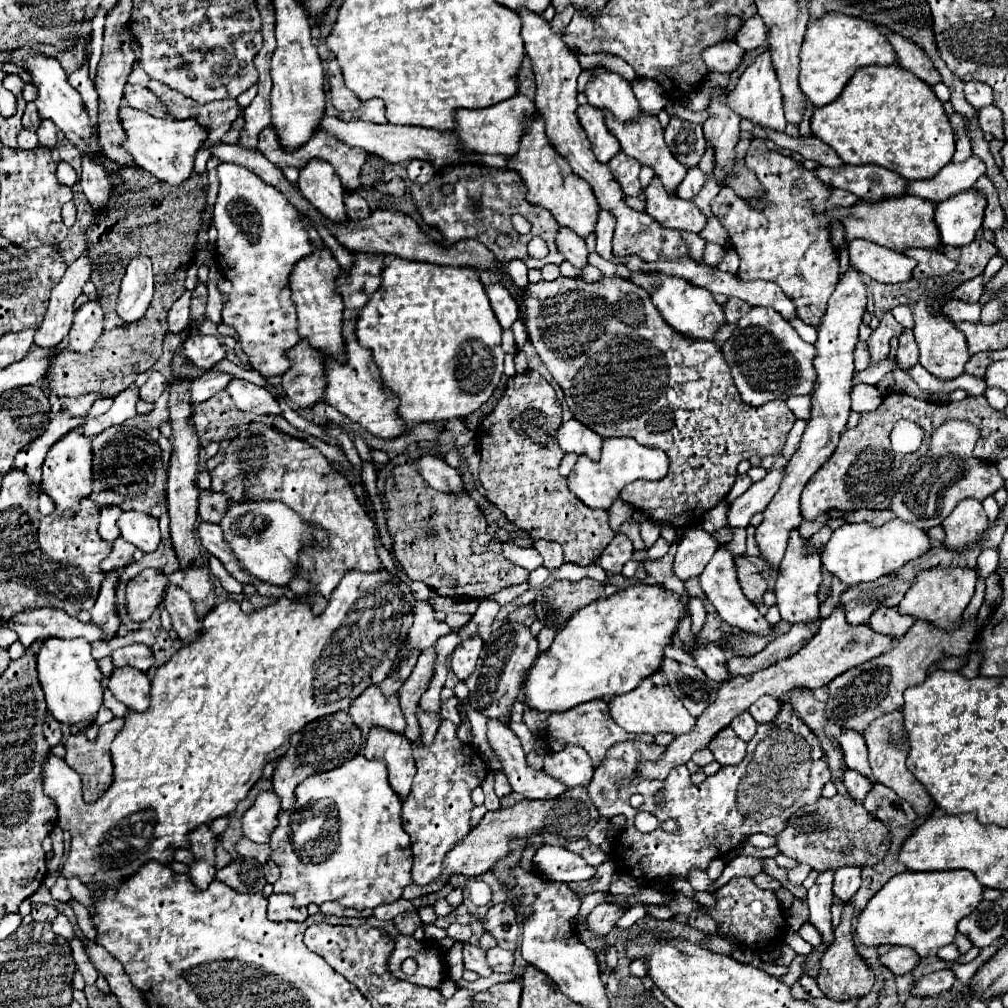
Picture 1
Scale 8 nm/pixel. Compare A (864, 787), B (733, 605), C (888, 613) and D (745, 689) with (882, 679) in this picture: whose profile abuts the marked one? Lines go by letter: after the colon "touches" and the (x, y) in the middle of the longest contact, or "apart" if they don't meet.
A: apart
B: apart
C: touches (907, 632)
D: touches (862, 663)

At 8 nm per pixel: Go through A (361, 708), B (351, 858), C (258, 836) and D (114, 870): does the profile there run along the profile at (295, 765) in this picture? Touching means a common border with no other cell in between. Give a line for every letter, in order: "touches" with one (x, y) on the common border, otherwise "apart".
A: touches (355, 723)
B: touches (315, 774)
C: touches (278, 798)
D: touches (304, 727)

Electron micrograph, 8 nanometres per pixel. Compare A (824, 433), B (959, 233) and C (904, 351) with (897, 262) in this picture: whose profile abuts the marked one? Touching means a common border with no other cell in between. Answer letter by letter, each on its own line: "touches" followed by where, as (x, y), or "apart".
A: touches (857, 270)
B: apart
C: apart

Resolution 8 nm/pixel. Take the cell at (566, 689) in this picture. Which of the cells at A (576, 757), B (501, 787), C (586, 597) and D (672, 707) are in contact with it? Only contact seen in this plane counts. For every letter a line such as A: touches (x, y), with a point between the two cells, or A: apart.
A: apart
B: apart
C: touches (578, 610)
D: touches (636, 687)

